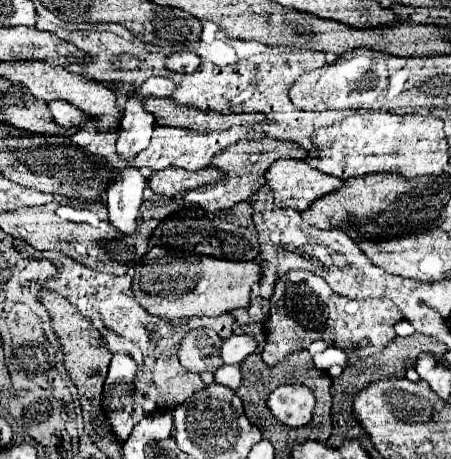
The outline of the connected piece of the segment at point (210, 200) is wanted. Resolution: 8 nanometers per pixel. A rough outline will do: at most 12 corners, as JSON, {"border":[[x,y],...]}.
{"border":[[269,135],[217,153],[225,179],[151,203],[151,233],[165,215],[195,205],[229,209],[267,183],[281,157],[305,159],[297,143]]}

